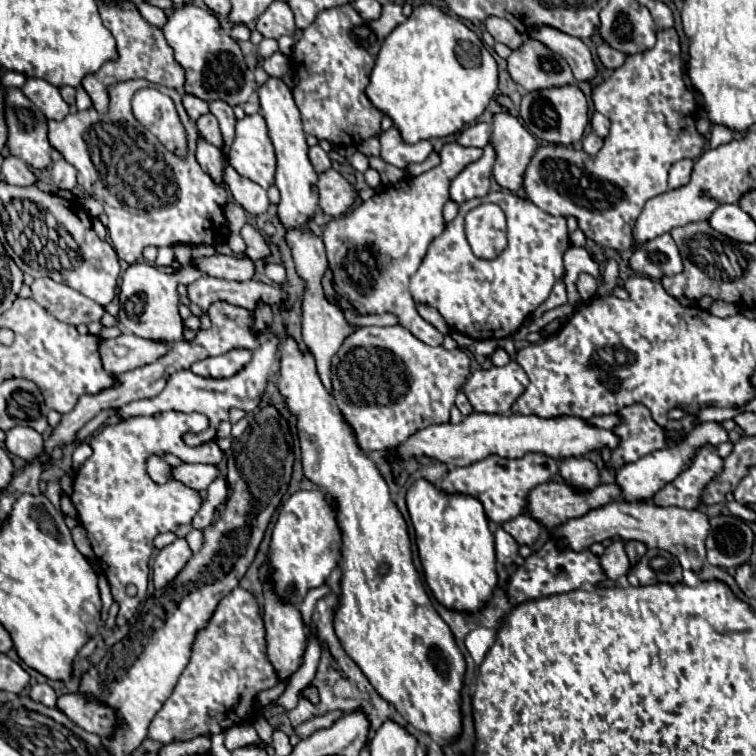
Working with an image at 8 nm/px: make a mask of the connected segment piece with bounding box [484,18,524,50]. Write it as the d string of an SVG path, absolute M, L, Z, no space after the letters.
M488 18L484 22L484 26L494 36L496 42L502 42L502 44L506 44L512 50L522 44L524 36L520 32L516 32L516 28L508 20L504 20L504 18Z

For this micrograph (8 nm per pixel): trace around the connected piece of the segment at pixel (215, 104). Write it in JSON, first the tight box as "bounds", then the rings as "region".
{"bounds":[208,100,236,150],"region":[[[210,100],[208,106],[210,106],[210,112],[220,122],[220,130],[222,130],[224,144],[226,144],[226,150],[228,150],[230,148],[230,142],[234,140],[234,122],[236,122],[236,116],[232,112],[232,106],[228,106],[224,100]]]}

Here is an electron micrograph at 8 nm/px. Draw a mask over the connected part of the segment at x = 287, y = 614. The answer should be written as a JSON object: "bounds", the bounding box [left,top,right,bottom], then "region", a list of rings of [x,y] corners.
{"bounds":[264,580,308,682],"region":[[[264,580],[264,628],[266,628],[266,656],[276,670],[280,682],[288,682],[290,676],[302,666],[304,650],[308,640],[308,630],[302,624],[300,612],[294,606],[282,606],[282,602],[274,602],[274,594],[270,594],[270,586]]]}

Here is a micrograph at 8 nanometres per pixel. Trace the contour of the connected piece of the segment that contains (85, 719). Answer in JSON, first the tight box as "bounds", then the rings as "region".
{"bounds":[58,694,118,738],"region":[[[64,694],[58,698],[58,708],[72,720],[78,722],[84,730],[90,730],[102,738],[110,736],[114,726],[118,724],[114,710],[106,704],[94,702],[94,698],[86,698],[80,694]]]}

